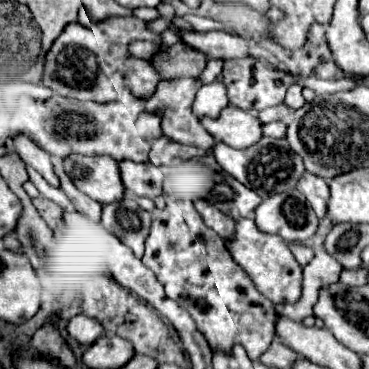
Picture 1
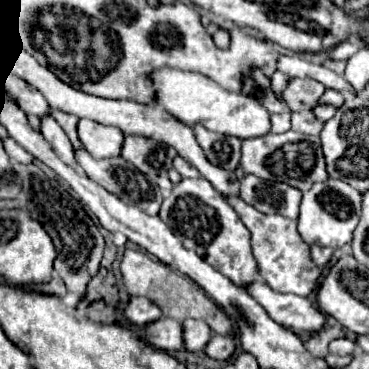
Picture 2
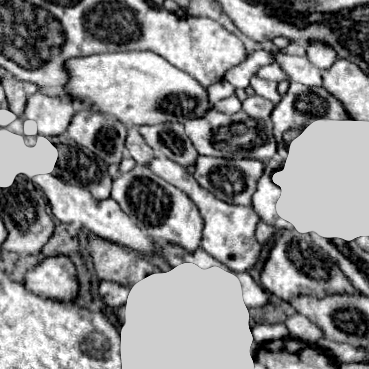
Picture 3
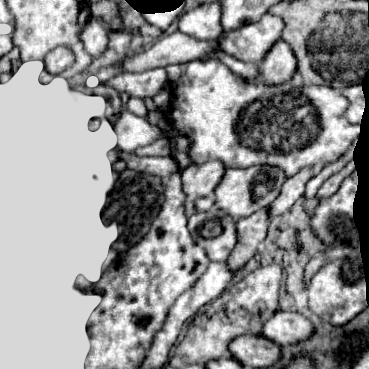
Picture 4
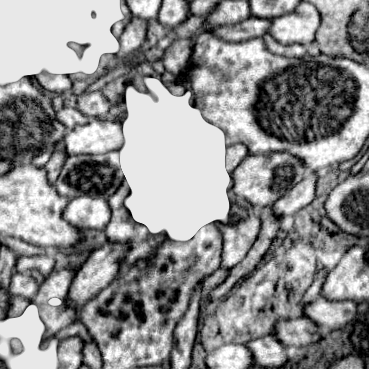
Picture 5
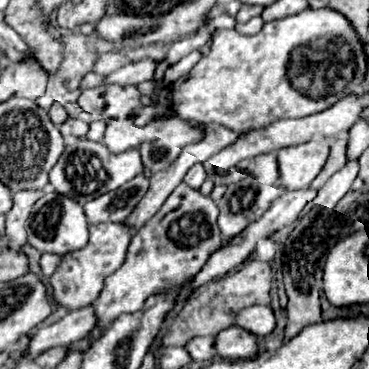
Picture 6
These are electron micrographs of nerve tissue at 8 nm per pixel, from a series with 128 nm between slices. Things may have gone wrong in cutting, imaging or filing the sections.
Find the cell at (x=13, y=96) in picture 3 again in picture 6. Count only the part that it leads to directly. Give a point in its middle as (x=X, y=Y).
(x=337, y=150)

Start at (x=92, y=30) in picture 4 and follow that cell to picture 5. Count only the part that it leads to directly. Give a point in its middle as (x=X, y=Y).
(x=133, y=34)

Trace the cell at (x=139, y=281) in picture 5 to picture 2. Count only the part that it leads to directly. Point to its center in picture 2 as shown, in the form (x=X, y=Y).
(x=198, y=215)

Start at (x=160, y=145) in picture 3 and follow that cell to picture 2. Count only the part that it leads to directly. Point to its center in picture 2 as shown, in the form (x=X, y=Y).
(x=225, y=151)

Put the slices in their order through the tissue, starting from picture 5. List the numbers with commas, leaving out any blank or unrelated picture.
5, 4, 1, 6, 2, 3

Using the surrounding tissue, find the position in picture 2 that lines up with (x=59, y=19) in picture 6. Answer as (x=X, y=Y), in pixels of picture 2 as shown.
(x=349, y=3)

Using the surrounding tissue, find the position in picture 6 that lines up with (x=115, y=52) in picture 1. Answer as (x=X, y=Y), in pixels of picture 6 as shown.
(x=262, y=77)

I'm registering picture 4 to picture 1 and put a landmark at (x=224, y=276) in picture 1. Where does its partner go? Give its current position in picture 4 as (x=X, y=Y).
(x=108, y=301)

